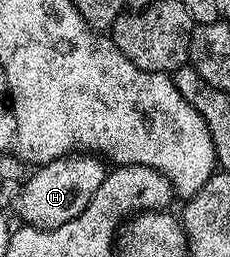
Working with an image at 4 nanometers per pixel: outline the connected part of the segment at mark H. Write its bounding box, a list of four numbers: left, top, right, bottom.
[16,154,107,228]

